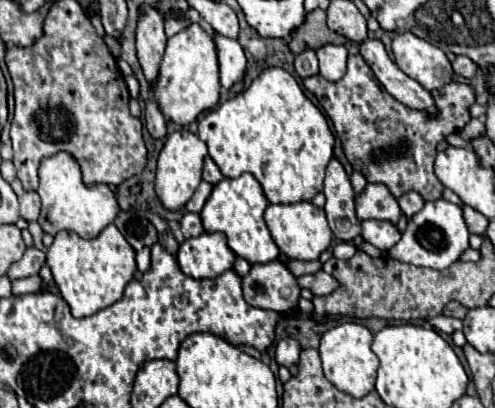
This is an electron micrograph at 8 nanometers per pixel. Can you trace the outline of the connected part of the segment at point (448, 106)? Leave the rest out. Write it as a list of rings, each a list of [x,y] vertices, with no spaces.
[[[351,55],[347,61],[347,73],[339,81],[327,81],[321,75],[303,79],[305,89],[313,91],[321,107],[333,121],[333,127],[343,143],[347,161],[369,183],[385,185],[395,199],[409,191],[417,191],[425,201],[435,201],[443,195],[443,185],[435,177],[433,161],[437,145],[447,135],[457,133],[471,121],[469,107],[475,103],[475,89],[467,83],[451,81],[445,87],[433,89],[437,115],[411,109],[393,99],[375,79],[371,69],[359,55]]]

